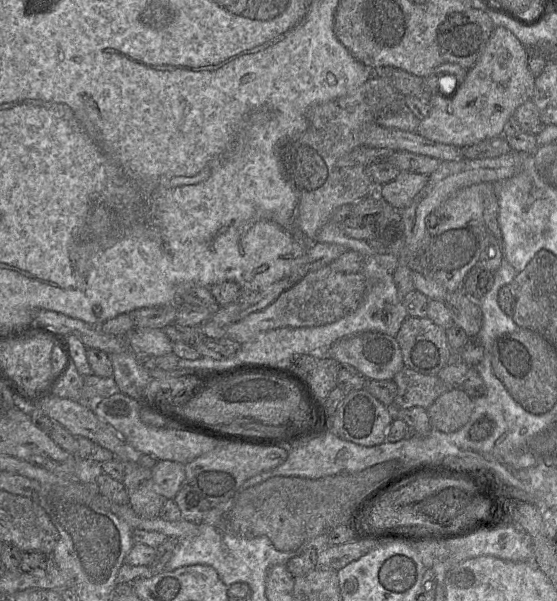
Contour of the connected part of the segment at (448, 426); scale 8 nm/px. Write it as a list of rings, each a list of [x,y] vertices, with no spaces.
[[[461,388],[441,394],[426,413],[432,429],[451,433],[463,427],[473,411],[473,400]]]

